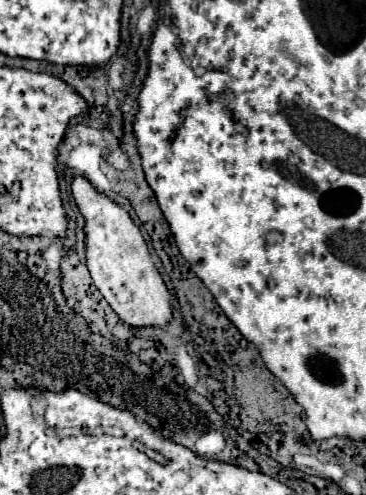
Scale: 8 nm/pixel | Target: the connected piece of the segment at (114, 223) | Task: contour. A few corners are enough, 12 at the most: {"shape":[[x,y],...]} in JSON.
{"shape":[[83,176],[97,290],[129,326],[169,324],[171,292],[129,212]]}

